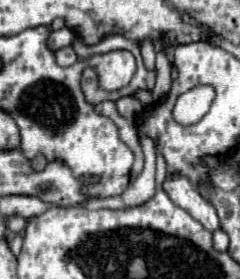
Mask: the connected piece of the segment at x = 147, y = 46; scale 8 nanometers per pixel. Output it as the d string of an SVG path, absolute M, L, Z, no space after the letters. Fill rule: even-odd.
M142 40L140 48L142 48L144 64L146 64L146 66L154 66L154 56L156 56L156 50L154 50L154 42L152 42L152 40Z

